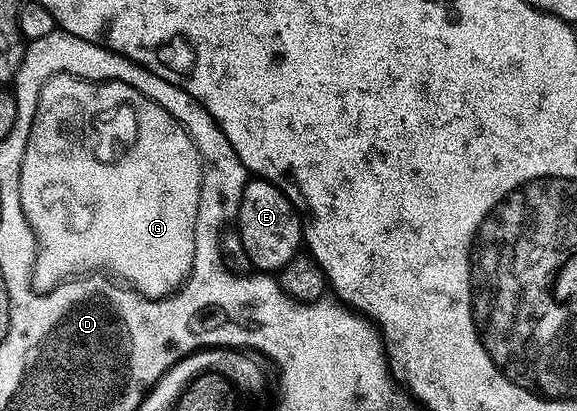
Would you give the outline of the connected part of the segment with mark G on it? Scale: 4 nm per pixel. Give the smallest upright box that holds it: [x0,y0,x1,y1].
[20,78,205,298]

